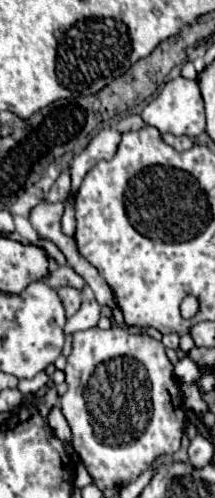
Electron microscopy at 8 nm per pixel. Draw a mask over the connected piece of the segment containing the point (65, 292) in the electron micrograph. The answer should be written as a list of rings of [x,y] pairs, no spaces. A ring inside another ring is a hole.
[[[60,287],[58,295],[62,297],[64,309],[66,309],[66,317],[72,317],[82,303],[82,291],[80,289],[72,289],[72,287]]]

